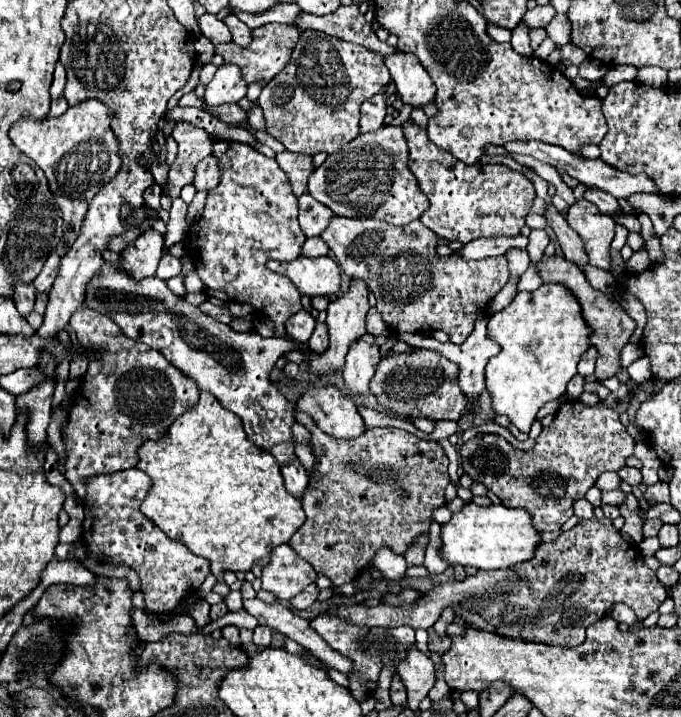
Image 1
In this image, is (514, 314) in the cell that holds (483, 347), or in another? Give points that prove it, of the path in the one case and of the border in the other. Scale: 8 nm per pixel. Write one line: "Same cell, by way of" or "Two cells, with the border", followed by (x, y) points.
Two cells, with the border (485, 389), (486, 364), (488, 360), (499, 354), (501, 350), (501, 346), (488, 336), (487, 325), (491, 315)

